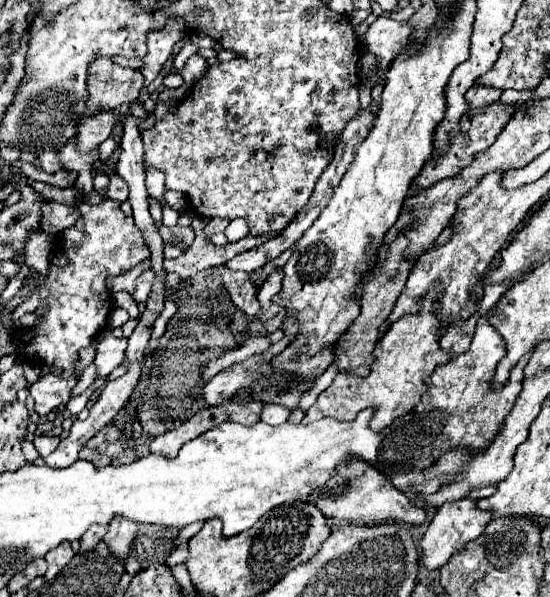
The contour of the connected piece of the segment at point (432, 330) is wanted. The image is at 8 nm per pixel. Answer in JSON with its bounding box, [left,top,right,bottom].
[305,290,449,432]

